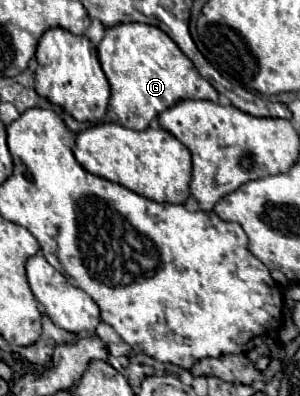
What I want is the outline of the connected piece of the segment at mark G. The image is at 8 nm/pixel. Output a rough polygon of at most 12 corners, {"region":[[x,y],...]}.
{"region":[[154,25],[108,27],[98,59],[120,125],[216,89]]}

